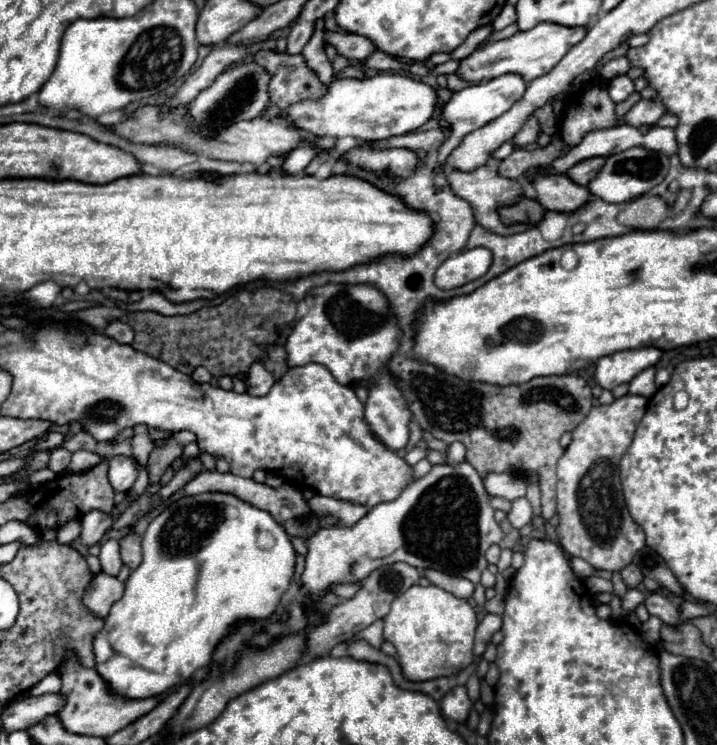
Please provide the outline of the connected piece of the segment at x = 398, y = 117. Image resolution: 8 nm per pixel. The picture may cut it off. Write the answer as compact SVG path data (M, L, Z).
M378 74L372 78L334 80L320 100L304 100L288 108L288 118L294 126L312 132L320 138L352 136L360 142L374 142L392 136L402 136L424 126L436 110L438 90L402 74Z

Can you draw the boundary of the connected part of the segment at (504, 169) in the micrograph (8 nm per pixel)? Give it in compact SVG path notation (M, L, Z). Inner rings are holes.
M560 138L554 139L547 147L542 149L515 148L506 160L502 160L500 174L508 176L508 178L518 178L532 167L551 163L556 157L565 153L568 148Z

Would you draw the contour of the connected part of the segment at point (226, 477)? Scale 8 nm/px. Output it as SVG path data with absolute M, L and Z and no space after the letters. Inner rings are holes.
M202 470L196 478L192 478L186 486L184 486L186 494L202 494L202 492L228 492L234 494L238 498L242 498L244 502L262 508L266 512L270 512L274 516L276 522L280 522L284 526L284 530L290 536L298 536L298 538L310 538L320 530L320 516L316 516L310 508L308 502L302 498L302 492L290 484L282 484L280 488L272 488L268 484L258 484L252 478L242 478L236 476L232 472L218 472L218 470Z

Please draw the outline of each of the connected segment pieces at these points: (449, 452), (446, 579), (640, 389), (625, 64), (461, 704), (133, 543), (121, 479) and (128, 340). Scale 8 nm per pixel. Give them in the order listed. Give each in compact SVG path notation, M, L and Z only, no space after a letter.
M452 442L446 446L446 452L444 452L444 458L448 464L452 466L458 466L464 462L464 444L460 442Z
M424 570L424 576L434 584L434 586L440 586L442 590L458 596L458 598L470 598L472 592L474 592L474 584L462 576L452 576L452 574L446 574L446 572L440 572L440 570Z
M646 368L644 372L640 372L632 382L630 382L630 394L640 394L640 396L654 396L656 392L656 384L654 384L654 376L656 376L656 368Z
M622 56L622 58L610 60L610 62L600 70L600 76L610 82L612 78L616 78L616 76L620 76L620 74L626 74L628 70L630 70L630 60L628 60L626 56Z
M456 686L456 688L452 688L452 690L444 696L444 700L442 700L442 714L444 714L446 718L456 720L456 722L462 724L462 722L466 722L466 718L468 718L470 706L472 706L472 702L470 702L470 698L468 698L468 694L466 694L466 688L464 688L464 686Z
M130 532L128 536L124 536L122 542L120 542L120 546L122 546L122 562L130 570L136 570L140 566L140 560L142 560L140 542L142 542L142 538L138 534L134 534L134 532Z
M114 456L110 458L110 470L108 470L108 478L110 484L116 492L128 492L132 488L132 484L138 478L138 468L132 456Z
M120 320L112 322L112 324L104 330L104 334L110 336L110 338L114 338L114 340L120 342L120 344L132 344L132 340L134 340L134 330L132 330L126 322L120 322Z

